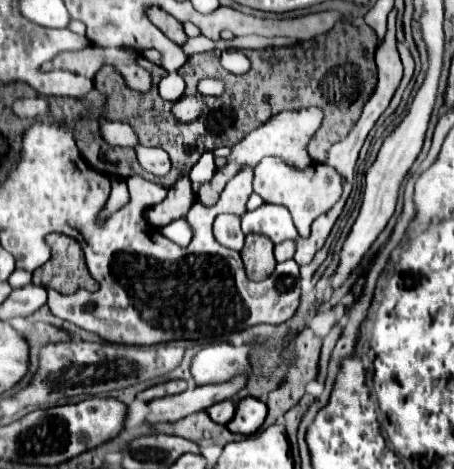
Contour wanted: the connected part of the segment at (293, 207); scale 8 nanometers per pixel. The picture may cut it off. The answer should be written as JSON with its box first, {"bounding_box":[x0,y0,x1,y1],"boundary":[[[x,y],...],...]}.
{"bounding_box":[254,158,342,236],"boundary":[[[266,158],[254,168],[254,192],[262,196],[264,202],[286,206],[300,236],[308,236],[314,218],[318,218],[322,212],[330,210],[338,202],[342,194],[342,184],[338,172],[334,172],[334,168],[330,166],[312,164],[306,170],[296,170],[278,158]]]}

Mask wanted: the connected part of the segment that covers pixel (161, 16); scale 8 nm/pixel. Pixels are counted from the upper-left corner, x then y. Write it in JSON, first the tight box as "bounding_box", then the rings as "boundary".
{"bounding_box":[146,6,188,44],"boundary":[[[150,6],[150,8],[146,8],[146,16],[148,16],[150,22],[152,22],[154,26],[158,26],[162,32],[168,32],[168,38],[172,38],[174,42],[184,42],[184,44],[186,44],[188,36],[186,36],[186,32],[182,30],[182,24],[180,24],[176,18],[172,18],[168,12],[164,12],[164,10],[158,8],[158,6]]]}

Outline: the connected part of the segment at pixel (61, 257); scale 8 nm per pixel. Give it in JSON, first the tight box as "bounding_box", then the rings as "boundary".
{"bounding_box":[40,234,98,294],"boundary":[[[50,234],[46,238],[52,258],[40,268],[40,284],[60,294],[72,294],[78,288],[90,292],[98,290],[98,282],[90,276],[80,244],[64,234]]]}

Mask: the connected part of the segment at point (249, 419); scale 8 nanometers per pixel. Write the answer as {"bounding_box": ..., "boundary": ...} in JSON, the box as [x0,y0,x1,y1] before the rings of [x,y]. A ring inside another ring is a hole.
{"bounding_box":[228,396,268,434],"boundary":[[[248,396],[238,402],[236,416],[234,416],[234,420],[230,420],[228,428],[230,428],[230,432],[236,432],[236,434],[254,434],[262,426],[266,412],[268,412],[268,408],[264,402]]]}

